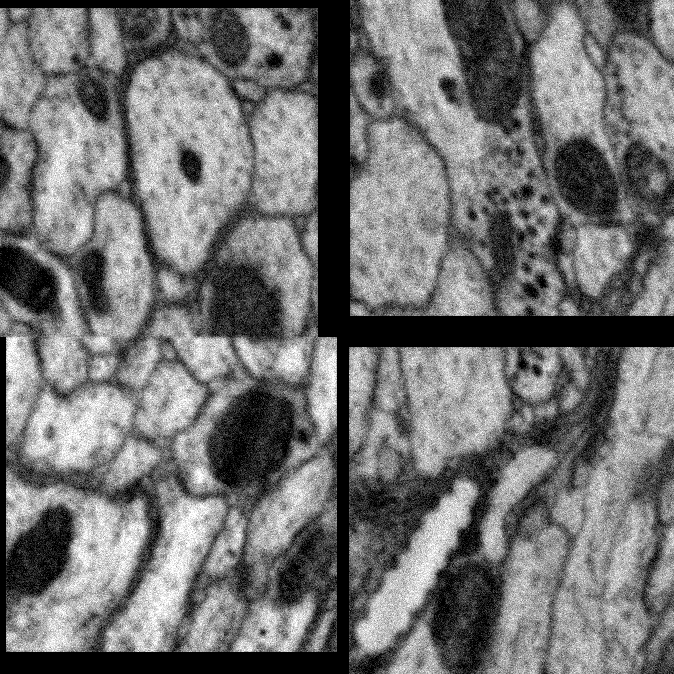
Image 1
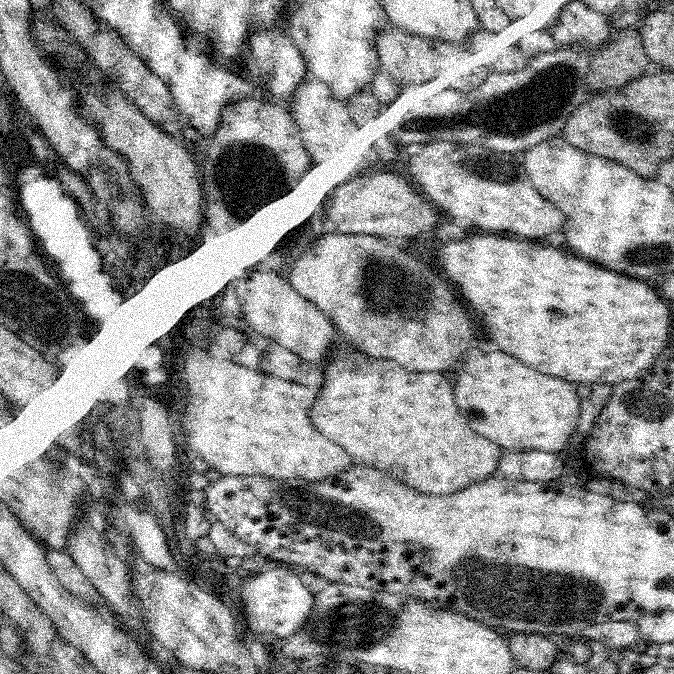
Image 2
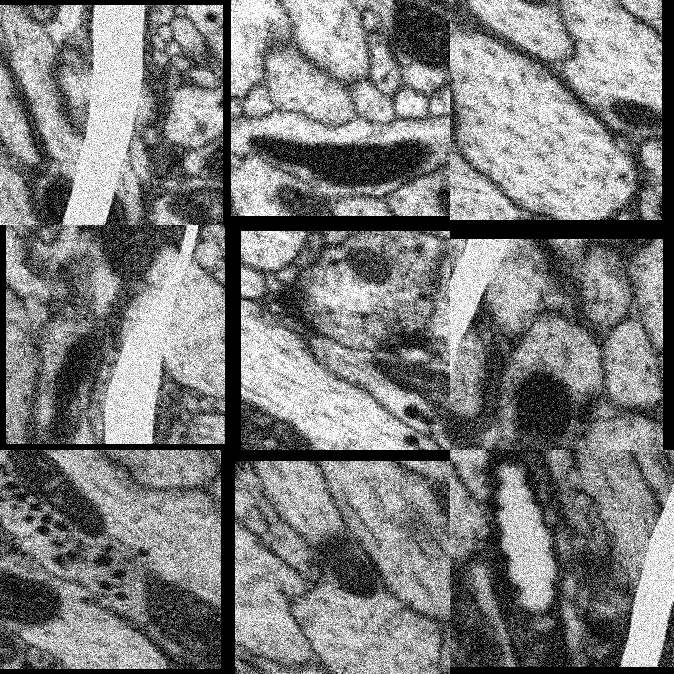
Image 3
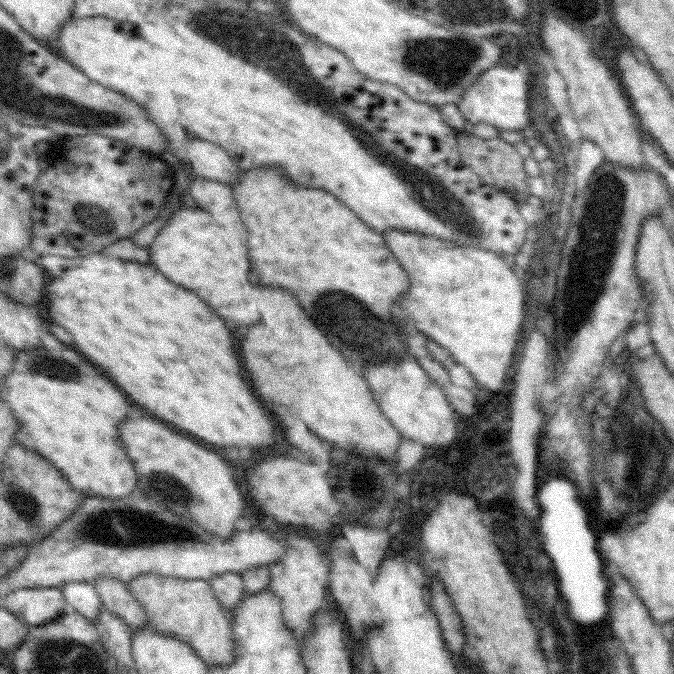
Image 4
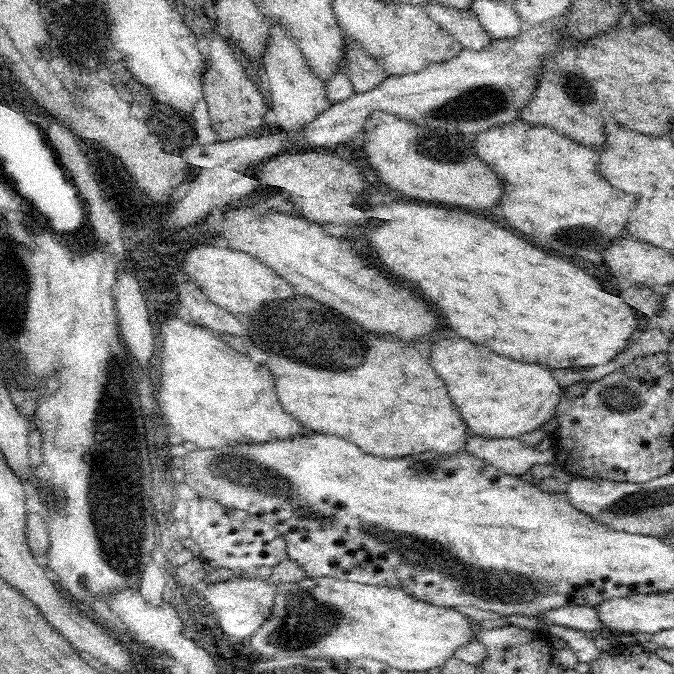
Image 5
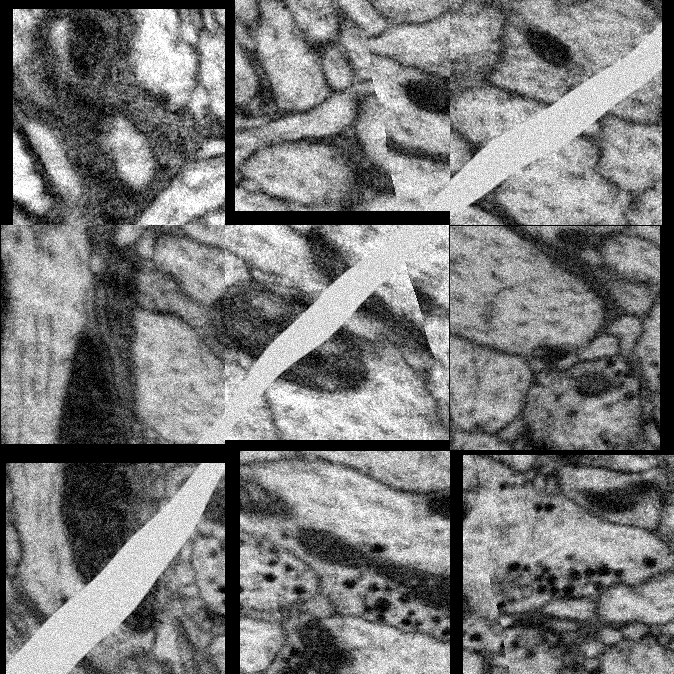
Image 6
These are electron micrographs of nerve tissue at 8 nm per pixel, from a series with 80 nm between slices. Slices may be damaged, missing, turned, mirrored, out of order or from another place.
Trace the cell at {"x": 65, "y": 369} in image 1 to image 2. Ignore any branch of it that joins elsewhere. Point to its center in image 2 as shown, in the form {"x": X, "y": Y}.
{"x": 410, "y": 59}

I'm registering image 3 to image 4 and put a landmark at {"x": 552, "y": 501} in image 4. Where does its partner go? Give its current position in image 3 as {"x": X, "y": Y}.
{"x": 538, "y": 563}

